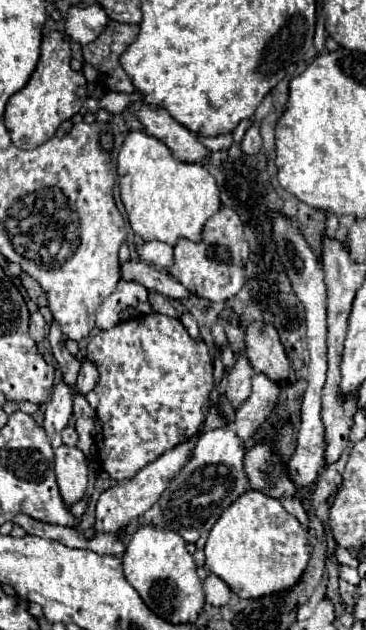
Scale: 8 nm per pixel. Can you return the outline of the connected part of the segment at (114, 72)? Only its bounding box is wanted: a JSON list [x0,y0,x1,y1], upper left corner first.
[83,22,139,94]

